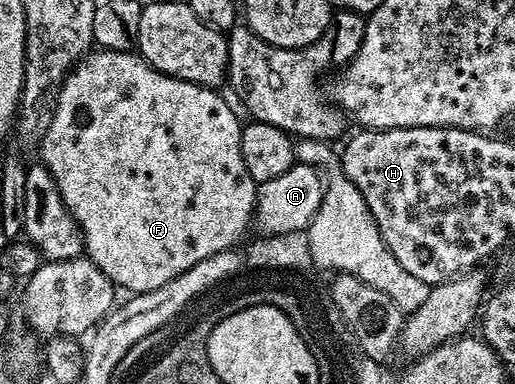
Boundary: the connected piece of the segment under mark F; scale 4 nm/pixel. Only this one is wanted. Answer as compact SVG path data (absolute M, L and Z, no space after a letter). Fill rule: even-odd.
M93 49L64 77L64 83L60 85L56 97L50 128L46 128L44 138L38 147L39 161L54 176L68 211L72 213L84 233L86 256L94 264L98 264L102 272L106 272L113 286L121 291L128 290L126 292L133 295L161 288L167 281L186 272L188 268L193 268L198 261L223 250L233 249L237 245L236 241L247 232L248 225L250 227L253 225L258 183L252 179L250 172L246 172L246 160L242 160L240 121L237 114L230 112L223 93L217 92L211 86L199 86L164 74L161 70L154 69L145 58L140 57L139 53L131 50Z

